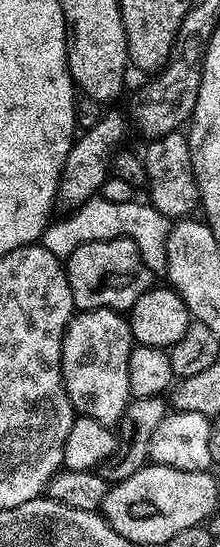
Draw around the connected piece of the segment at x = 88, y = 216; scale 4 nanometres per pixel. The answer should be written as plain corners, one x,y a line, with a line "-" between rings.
102,198
86,200
77,209
74,209
64,220
56,219
48,223
43,231
41,243
45,250
49,250
55,256
65,258
77,250
79,244
85,244
88,240
117,240
126,238
132,240
141,254
141,258
147,263
152,273
163,274
167,270
167,239
171,233
172,221
165,214
152,208
150,203
139,204
135,200
129,202
109,202

